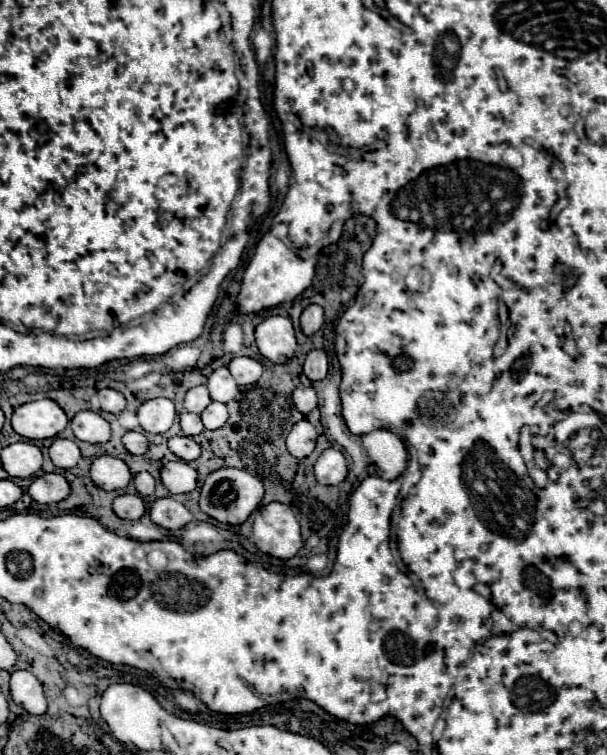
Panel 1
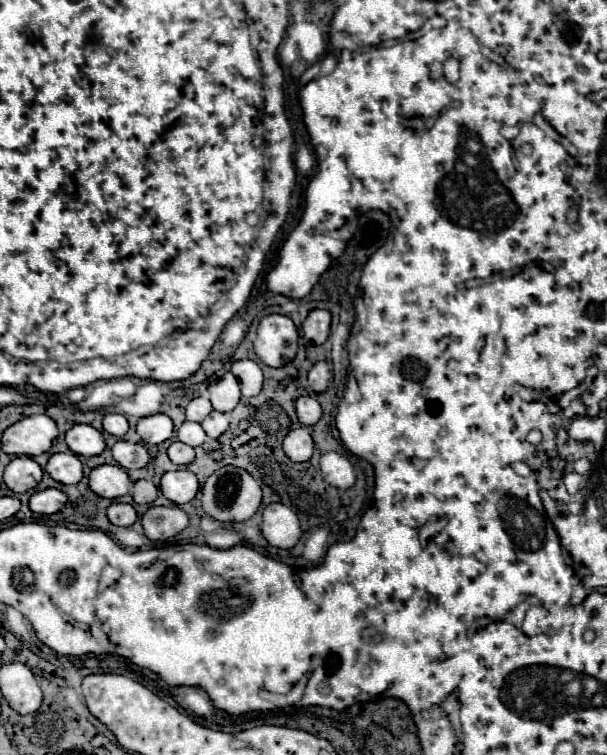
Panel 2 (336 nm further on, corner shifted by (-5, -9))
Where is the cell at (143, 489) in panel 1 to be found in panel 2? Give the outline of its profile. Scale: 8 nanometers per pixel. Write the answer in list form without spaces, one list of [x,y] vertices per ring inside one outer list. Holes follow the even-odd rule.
[[[137,480],[131,490],[131,496],[137,504],[153,504],[157,494],[159,494],[159,490],[149,480]]]

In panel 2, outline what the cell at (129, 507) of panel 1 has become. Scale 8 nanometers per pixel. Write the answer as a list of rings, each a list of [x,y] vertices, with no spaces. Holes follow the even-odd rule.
[[[111,504],[107,508],[107,518],[115,526],[131,526],[137,520],[137,512],[131,504]]]

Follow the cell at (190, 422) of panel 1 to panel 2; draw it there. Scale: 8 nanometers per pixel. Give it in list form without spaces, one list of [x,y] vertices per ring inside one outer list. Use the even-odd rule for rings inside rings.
[[[183,422],[183,426],[179,428],[179,440],[183,442],[183,444],[189,444],[189,446],[201,446],[205,440],[207,440],[207,434],[203,432],[203,428],[201,428],[201,424],[197,424],[197,422]]]

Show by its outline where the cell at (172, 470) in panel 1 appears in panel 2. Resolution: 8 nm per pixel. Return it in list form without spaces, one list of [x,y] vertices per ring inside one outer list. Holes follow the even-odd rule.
[[[177,470],[177,472],[165,472],[161,478],[161,492],[167,500],[175,504],[187,504],[195,498],[199,490],[199,482],[195,474],[189,470]]]

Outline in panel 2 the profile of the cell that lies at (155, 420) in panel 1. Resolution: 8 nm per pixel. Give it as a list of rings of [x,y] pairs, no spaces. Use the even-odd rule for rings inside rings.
[[[153,414],[137,422],[137,434],[145,444],[161,444],[173,434],[173,420],[167,414]]]

